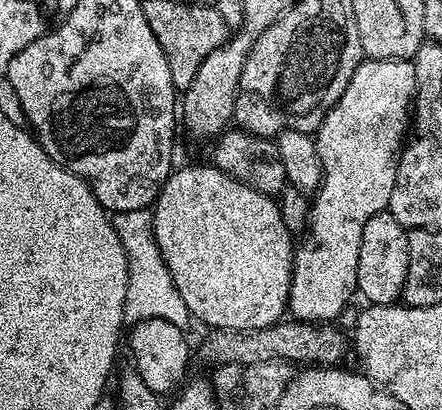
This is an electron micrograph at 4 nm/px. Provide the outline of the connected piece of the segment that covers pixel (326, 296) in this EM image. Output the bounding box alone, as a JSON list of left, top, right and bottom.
[288,59,416,322]

